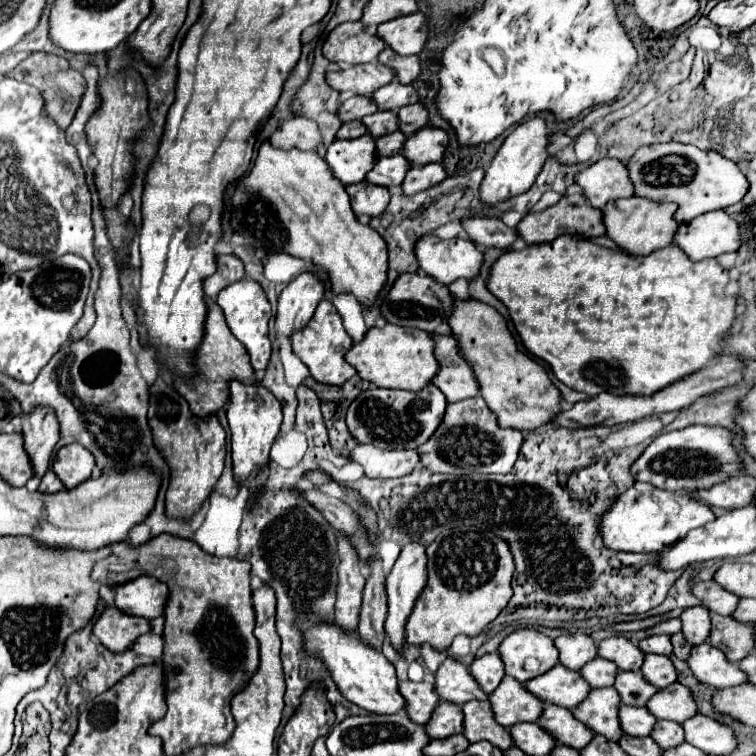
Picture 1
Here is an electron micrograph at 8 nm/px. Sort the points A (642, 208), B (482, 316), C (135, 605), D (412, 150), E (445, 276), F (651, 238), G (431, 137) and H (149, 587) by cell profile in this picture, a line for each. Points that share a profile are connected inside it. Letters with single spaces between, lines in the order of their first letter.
A F
B
C H
D G
E

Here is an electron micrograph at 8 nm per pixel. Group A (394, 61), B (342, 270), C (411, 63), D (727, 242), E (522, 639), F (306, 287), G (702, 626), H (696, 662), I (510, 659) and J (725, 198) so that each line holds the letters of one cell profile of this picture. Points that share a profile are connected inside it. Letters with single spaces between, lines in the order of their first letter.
A C
B
D
E I
F
G
H
J

